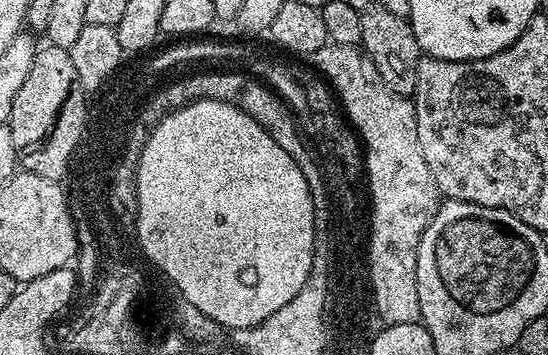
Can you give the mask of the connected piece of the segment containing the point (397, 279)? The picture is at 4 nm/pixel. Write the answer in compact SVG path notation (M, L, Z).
M328 42L321 46L321 50L312 52L309 60L315 72L333 89L365 153L365 182L367 178L367 184L371 187L370 237L366 246L366 263L369 265L369 292L372 297L375 295L375 308L379 311L384 325L420 323L421 298L417 298L417 250L429 222L439 213L441 193L437 182L433 182L433 174L425 162L425 154L421 154L421 142L417 142L414 103L408 97L398 96L391 90L362 47L341 46Z

